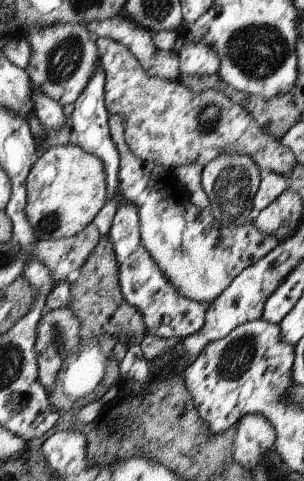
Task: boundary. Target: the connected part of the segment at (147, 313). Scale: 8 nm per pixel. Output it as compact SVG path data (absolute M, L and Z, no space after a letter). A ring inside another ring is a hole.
M120 198L108 236L120 268L119 282L123 298L142 314L145 328L150 335L157 335L159 338L186 338L199 332L212 303L181 296L143 246L139 230L136 206Z

